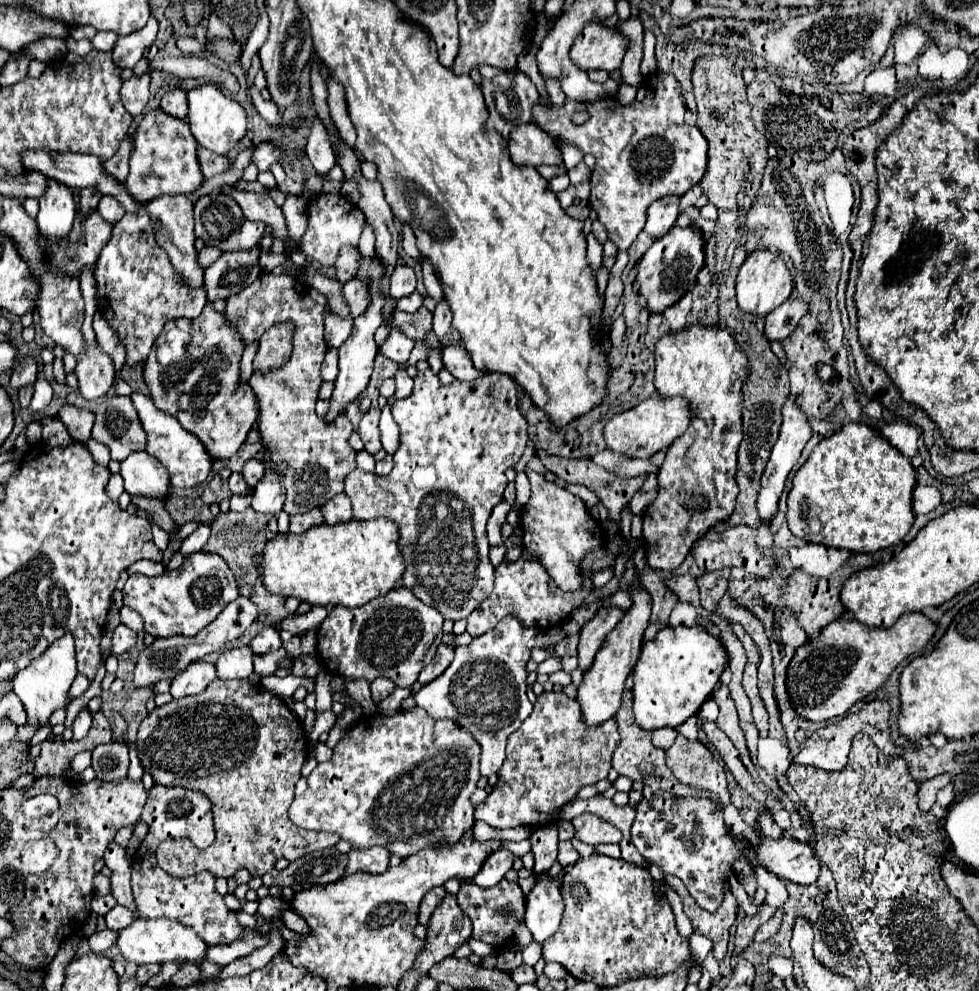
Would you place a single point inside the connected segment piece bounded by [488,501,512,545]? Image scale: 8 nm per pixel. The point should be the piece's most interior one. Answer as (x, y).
(498, 518)

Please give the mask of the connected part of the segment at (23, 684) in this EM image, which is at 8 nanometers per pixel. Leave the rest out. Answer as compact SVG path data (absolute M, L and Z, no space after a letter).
M64 635L58 641L54 641L46 653L34 659L26 669L18 671L18 675L14 675L12 679L12 685L14 693L24 703L24 709L28 713L28 723L42 727L48 723L48 717L54 711L66 709L66 705L70 703L68 689L74 677L76 677L76 657L74 657L74 639L70 635Z

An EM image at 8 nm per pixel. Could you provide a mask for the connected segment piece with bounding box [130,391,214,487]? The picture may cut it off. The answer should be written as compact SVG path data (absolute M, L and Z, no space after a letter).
M132 393L130 395L132 405L138 411L138 417L144 425L144 431L148 435L148 445L146 445L146 453L156 457L170 473L170 483L174 487L196 487L200 485L210 469L212 469L212 455L206 451L206 447L200 443L200 439L192 433L188 433L180 423L176 423L176 419L172 415L166 415L164 411L158 411L158 407L154 407L154 401L142 393Z

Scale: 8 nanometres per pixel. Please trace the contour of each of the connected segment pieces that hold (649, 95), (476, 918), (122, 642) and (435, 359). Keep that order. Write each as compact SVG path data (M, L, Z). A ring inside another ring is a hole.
M656 71L646 81L646 99L644 101L632 101L630 105L620 105L614 97L604 97L598 101L574 101L566 99L564 105L546 105L542 99L534 103L532 111L532 123L536 123L540 129L544 129L550 137L554 137L558 143L570 143L582 153L592 153L596 157L596 167L590 177L590 207L596 211L598 221L606 225L608 239L620 249L628 251L630 245L636 241L638 233L644 229L646 223L646 209L652 201L664 197L664 195L684 195L692 185L696 185L708 165L708 141L700 133L698 127L688 125L686 119L686 101L682 99L682 87L678 79L670 73ZM574 111L588 111L590 119L584 125L574 125L570 121Z
M502 879L496 887L490 887L490 889L478 887L476 883L464 883L458 891L458 903L460 903L460 909L472 919L472 925L474 925L472 937L484 943L492 943L494 947L508 945L506 941L512 939L514 927L522 921L526 911L526 899L522 889L518 887L518 883L508 879Z
M118 625L114 629L114 635L112 635L112 655L114 657L120 657L122 653L126 653L134 643L136 643L136 633L126 627L126 625Z
M430 347L428 351L428 363L430 363L430 369L434 373L438 373L444 365L442 365L442 355L440 355L440 347Z

